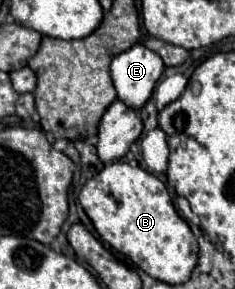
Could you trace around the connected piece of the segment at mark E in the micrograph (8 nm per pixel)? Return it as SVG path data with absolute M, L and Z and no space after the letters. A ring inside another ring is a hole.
M135 44L111 62L111 78L119 100L135 110L145 106L163 72L165 64L159 54L143 44Z

